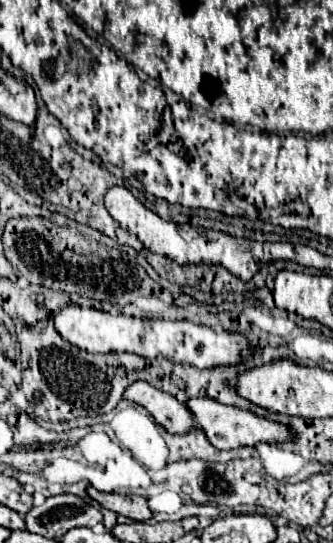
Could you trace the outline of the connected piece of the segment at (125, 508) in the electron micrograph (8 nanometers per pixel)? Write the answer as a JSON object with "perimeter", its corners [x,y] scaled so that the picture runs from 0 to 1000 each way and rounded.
{"perimeter":[[[264,897],[258,901],[264,912],[294,923],[306,934],[354,945],[354,948],[372,948],[372,952],[390,952],[402,959],[444,959],[456,956],[456,941],[444,937],[444,923],[420,912],[354,912],[354,908],[300,908],[288,904],[282,897]]]}

